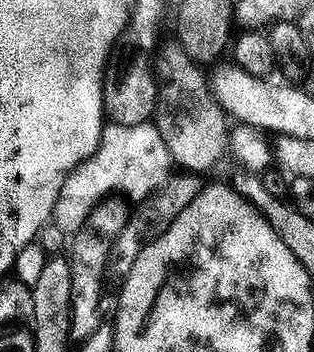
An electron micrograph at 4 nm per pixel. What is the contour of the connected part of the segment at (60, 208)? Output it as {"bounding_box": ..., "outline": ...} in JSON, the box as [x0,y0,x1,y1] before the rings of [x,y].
{"bounding_box":[51,121,168,236],"outline":[[[151,121],[137,126],[108,122],[100,132],[100,143],[95,152],[64,178],[58,200],[52,209],[51,221],[55,229],[63,230],[68,236],[83,230],[92,210],[109,196],[115,195],[118,192],[115,190],[129,194],[136,204],[143,203],[168,181],[168,166],[168,149],[164,146],[158,128]]]}

